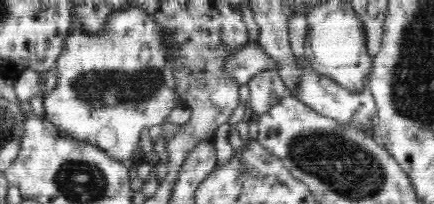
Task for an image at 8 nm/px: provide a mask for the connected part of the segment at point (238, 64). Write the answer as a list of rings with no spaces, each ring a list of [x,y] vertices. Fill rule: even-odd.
[[[249,43],[225,59],[225,70],[241,86],[247,84],[257,73],[267,69],[275,70],[275,67],[275,60],[258,43]]]

